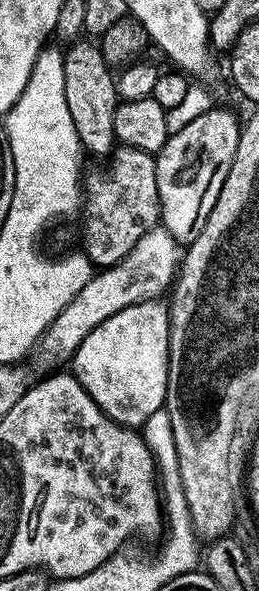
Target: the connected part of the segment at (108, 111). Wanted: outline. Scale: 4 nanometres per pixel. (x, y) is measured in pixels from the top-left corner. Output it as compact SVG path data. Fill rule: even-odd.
M80 39L74 43L66 46L65 52L63 53L63 66L65 67L65 103L69 103L69 119L73 119L73 127L77 131L79 136L79 144L88 154L91 153L95 157L103 157L102 159L110 158L113 150L116 148L117 142L115 139L115 132L113 131L113 115L115 114L115 106L117 104L117 77L113 72L111 66L105 63L103 58L102 48L98 44L90 45L87 39Z

